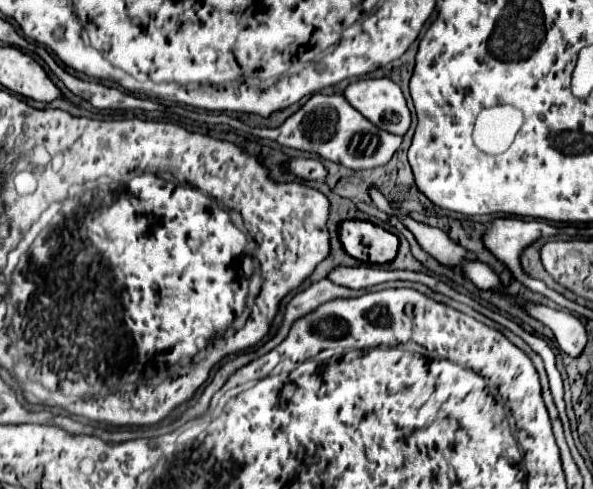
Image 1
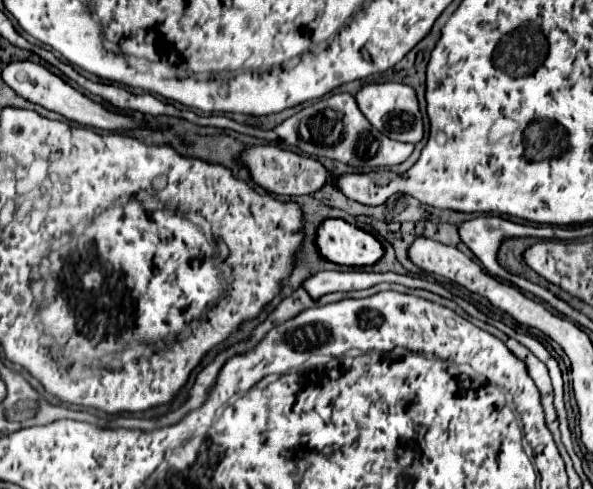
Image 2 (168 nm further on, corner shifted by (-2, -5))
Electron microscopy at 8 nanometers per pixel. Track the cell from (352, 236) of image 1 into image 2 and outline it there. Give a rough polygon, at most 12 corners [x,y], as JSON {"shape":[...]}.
{"shape":[[342,219],[320,223],[326,261],[368,267],[384,255],[378,239]]}

